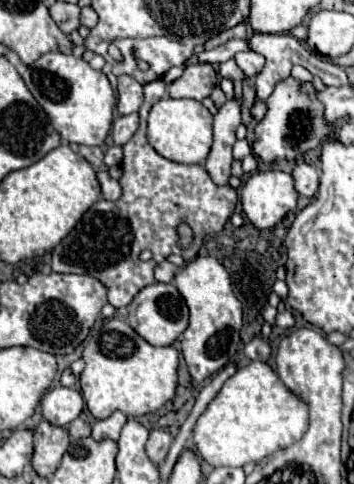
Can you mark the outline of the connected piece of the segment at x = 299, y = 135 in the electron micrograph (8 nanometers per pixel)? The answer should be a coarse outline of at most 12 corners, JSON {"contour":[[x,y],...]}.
{"contour":[[293,77],[267,99],[253,153],[295,161],[331,133]]}

